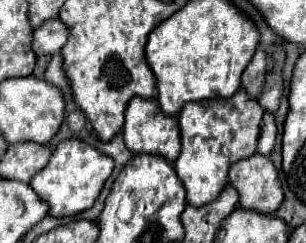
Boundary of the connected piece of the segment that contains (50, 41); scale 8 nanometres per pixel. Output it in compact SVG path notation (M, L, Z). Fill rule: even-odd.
M50 19L32 31L32 51L36 55L52 55L62 49L68 39L68 29L60 19Z

